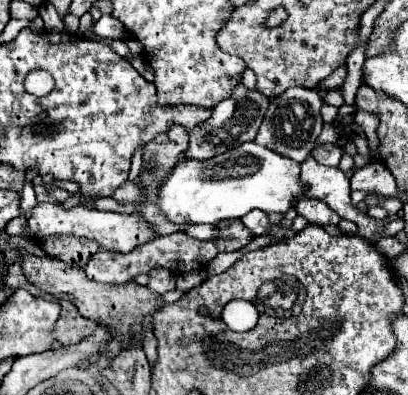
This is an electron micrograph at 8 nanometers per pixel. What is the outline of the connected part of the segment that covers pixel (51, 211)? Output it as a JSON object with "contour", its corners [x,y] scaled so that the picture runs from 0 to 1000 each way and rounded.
{"contour":[[[96,514],[81,524],[76,534],[76,554],[71,554],[71,580],[86,600],[105,605],[120,595],[184,595],[184,600],[208,600],[208,605],[233,605],[252,630],[267,635],[297,635],[297,641],[316,641],[331,625],[350,620],[365,610],[360,595],[360,575],[370,575],[365,559],[355,559],[355,549],[346,544],[301,544],[301,539],[257,539],[257,534],[238,534],[238,529],[218,529],[208,519],[189,519],[169,534],[159,534],[150,519],[130,519],[130,514]]]}

